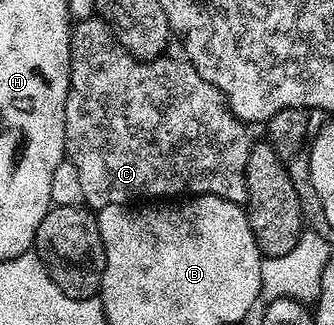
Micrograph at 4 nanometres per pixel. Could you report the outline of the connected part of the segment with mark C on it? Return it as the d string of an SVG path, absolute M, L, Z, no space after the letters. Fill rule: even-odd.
M89 18L77 21L70 34L70 89L68 102L64 110L64 142L66 143L65 159L76 166L80 173L80 186L84 190L82 199L85 207L97 210L104 206L117 204L129 205L131 202L146 202L149 196L162 196L158 198L178 198L183 194L190 196L219 196L233 204L245 205L248 198L248 182L246 181L246 167L250 157L252 137L249 136L247 125L239 120L238 116L226 105L226 95L216 86L212 86L200 74L189 60L169 60L169 55L163 54L156 60L138 60L110 32L110 27L100 18Z

